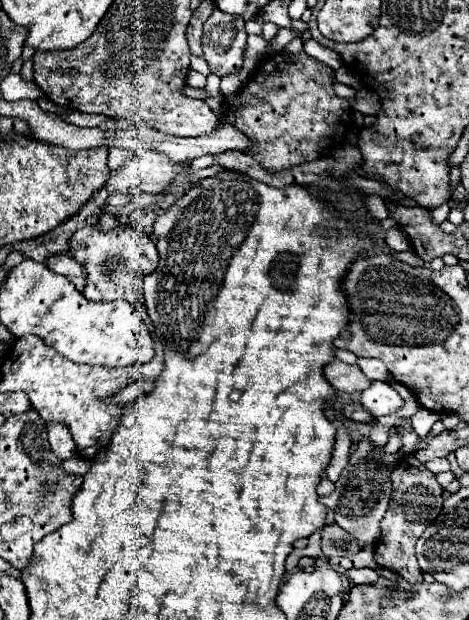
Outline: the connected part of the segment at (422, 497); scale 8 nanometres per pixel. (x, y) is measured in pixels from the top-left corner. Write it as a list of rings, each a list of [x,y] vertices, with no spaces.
[[[414,454],[400,458],[400,464],[392,470],[392,498],[380,524],[382,536],[374,552],[376,564],[398,572],[404,580],[412,584],[422,582],[422,572],[418,570],[414,554],[414,542],[422,536],[424,528],[434,522],[438,510],[442,510],[442,502],[442,488],[436,482],[434,474],[430,474],[430,470],[426,470],[426,466]]]

